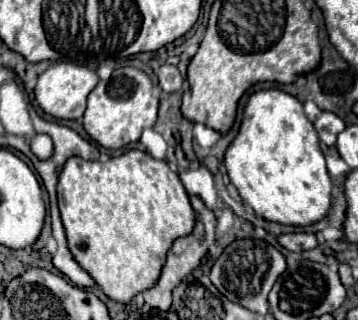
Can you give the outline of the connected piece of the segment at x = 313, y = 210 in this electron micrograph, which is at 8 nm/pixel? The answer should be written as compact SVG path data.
M268 88L250 94L244 108L240 130L224 154L224 164L240 198L248 206L252 206L256 216L264 220L286 224L286 226L308 226L322 220L330 210L332 182L326 170L324 154L320 150L318 134L312 122L306 118L302 104L284 90Z

